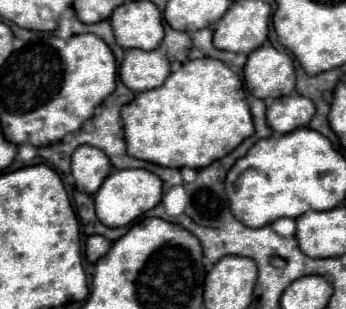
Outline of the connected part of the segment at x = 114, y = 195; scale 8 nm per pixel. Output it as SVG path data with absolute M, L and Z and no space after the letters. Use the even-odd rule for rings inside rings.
M117 170L107 180L101 184L99 192L95 194L95 210L97 218L105 226L127 226L135 218L139 218L143 212L151 210L161 202L163 190L161 190L161 180L149 170Z

